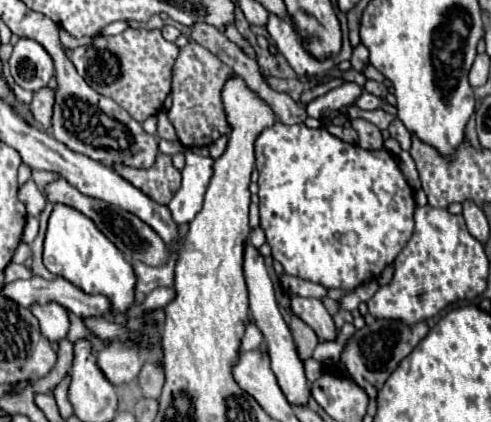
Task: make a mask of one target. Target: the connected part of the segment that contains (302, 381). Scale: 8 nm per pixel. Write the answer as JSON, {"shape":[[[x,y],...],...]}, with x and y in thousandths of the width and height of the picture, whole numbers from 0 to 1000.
{"shape":[[[511,578],[499,583],[499,616],[495,616],[495,640],[499,640],[499,668],[507,682],[507,735],[511,735],[511,754],[519,758],[523,777],[536,787],[540,815],[544,815],[544,834],[552,848],[552,877],[564,891],[564,905],[585,943],[589,957],[597,962],[625,962],[629,957],[629,938],[633,938],[633,919],[629,919],[629,900],[621,891],[617,877],[617,853],[605,839],[593,782],[585,773],[585,763],[576,758],[568,730],[564,730],[564,701],[560,701],[560,678],[556,664],[536,626],[536,607],[527,602],[527,592]]]}

